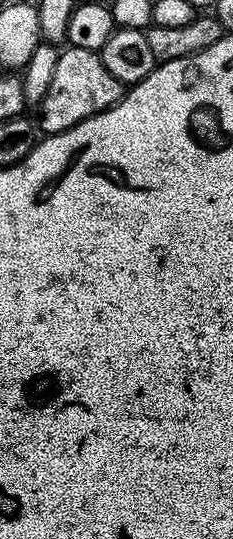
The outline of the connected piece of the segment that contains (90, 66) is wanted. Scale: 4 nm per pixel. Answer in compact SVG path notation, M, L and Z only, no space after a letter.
M67 46L59 50L56 73L52 73L52 85L40 104L42 112L36 115L36 123L43 136L59 135L72 129L80 121L115 107L124 94L124 85L104 69L101 54Z

